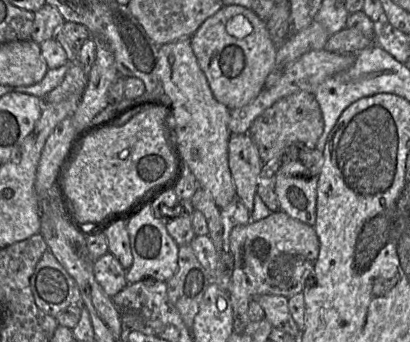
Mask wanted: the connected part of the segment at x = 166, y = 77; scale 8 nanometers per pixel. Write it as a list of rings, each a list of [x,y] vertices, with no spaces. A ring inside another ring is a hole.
[[[190,39],[160,46],[159,56],[163,99],[169,100],[173,107],[174,129],[180,152],[200,187],[211,194],[219,208],[223,208],[238,197],[228,163],[228,143],[232,136],[228,127],[231,110],[214,97]]]

